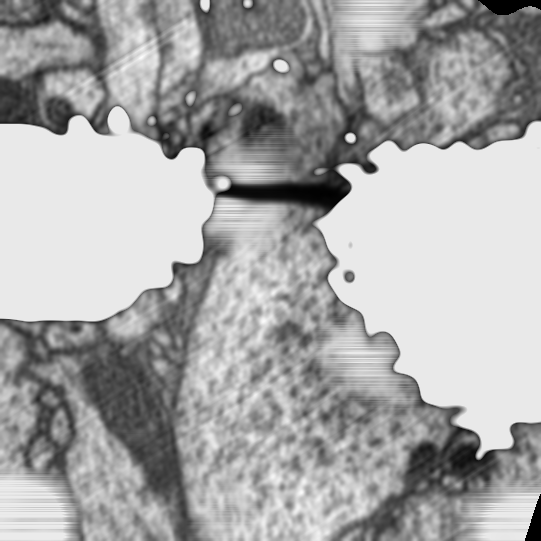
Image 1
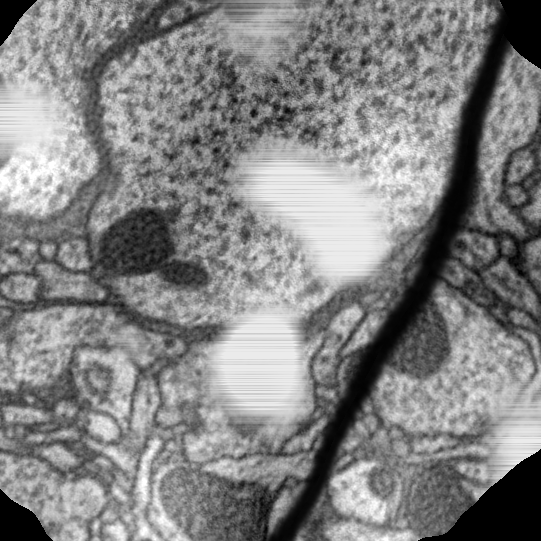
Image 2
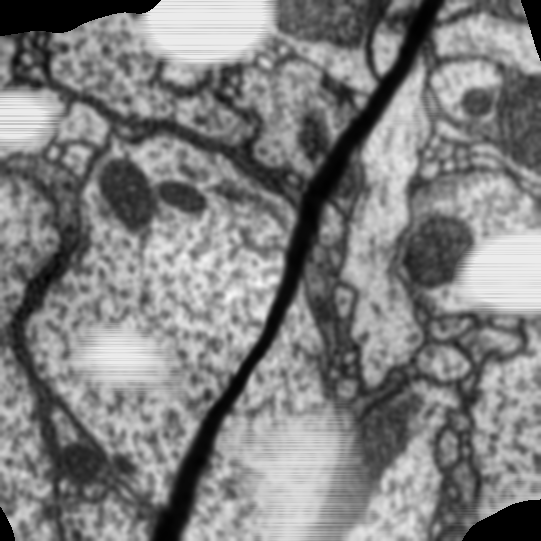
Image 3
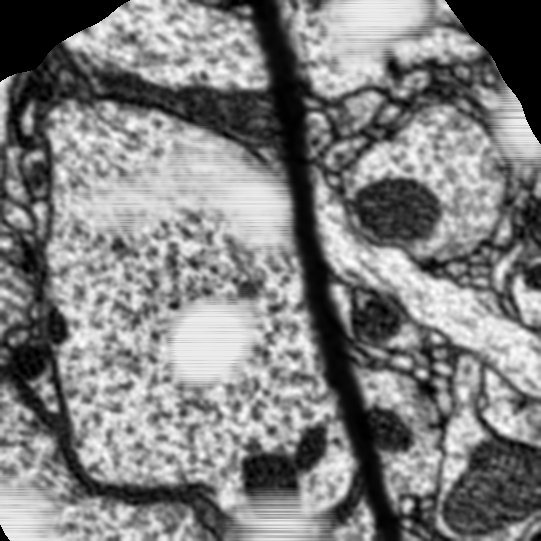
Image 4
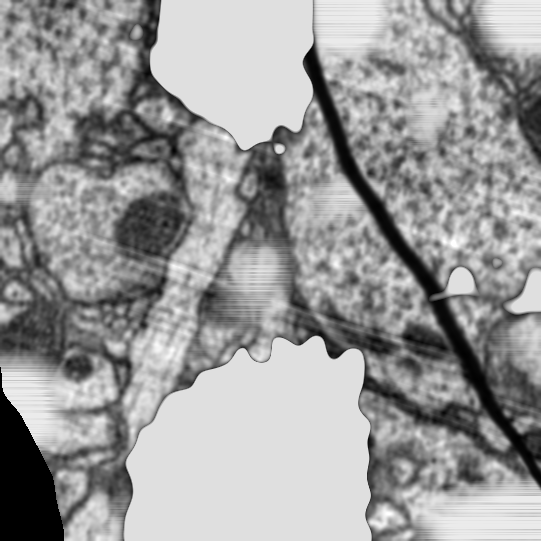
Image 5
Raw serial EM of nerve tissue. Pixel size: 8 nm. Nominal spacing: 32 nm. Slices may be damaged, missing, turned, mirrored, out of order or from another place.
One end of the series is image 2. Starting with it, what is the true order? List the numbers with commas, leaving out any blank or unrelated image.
2, 1, 4, 3, 5

